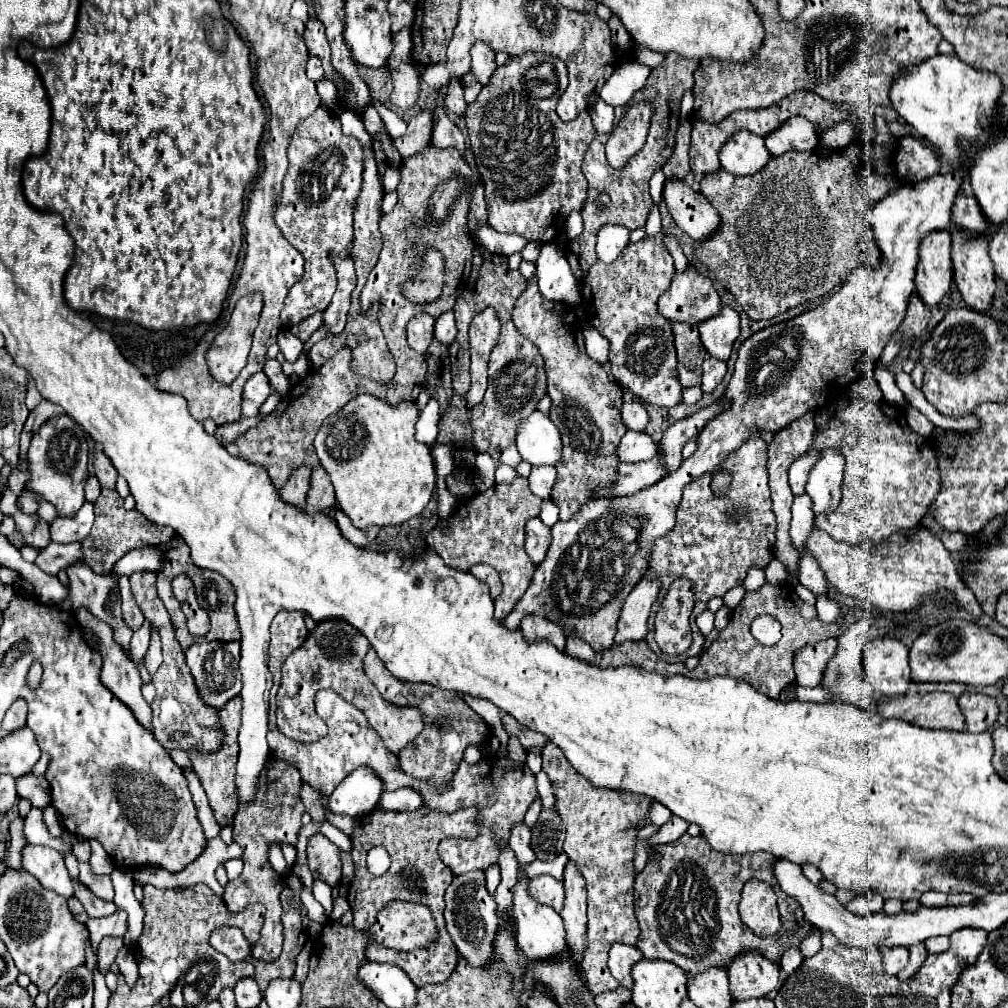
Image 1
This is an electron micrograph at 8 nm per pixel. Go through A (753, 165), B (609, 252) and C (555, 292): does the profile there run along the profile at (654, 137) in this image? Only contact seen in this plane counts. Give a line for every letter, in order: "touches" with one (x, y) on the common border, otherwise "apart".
A: apart
B: touches (599, 231)
C: touches (570, 266)

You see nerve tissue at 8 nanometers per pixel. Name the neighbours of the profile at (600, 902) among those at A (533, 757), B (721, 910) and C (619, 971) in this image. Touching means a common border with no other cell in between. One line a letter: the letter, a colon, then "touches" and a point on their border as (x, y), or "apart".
A: touches (541, 758)
B: touches (634, 910)
C: touches (608, 958)

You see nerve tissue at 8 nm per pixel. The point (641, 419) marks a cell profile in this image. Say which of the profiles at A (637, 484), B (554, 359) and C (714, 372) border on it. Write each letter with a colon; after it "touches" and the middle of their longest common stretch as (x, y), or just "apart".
A: apart
B: touches (623, 419)
C: apart

